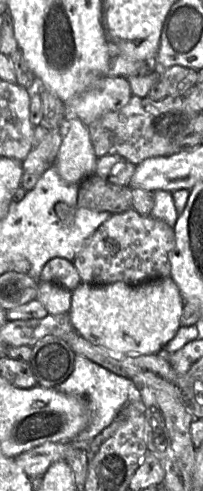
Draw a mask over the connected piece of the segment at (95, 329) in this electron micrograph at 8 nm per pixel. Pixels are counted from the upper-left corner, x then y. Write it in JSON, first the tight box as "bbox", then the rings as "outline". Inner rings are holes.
{"bbox":[69,277,184,356],"outline":[[[171,277],[139,284],[81,282],[71,293],[69,316],[74,329],[92,344],[115,353],[129,356],[159,353],[181,326],[184,299]]]}

